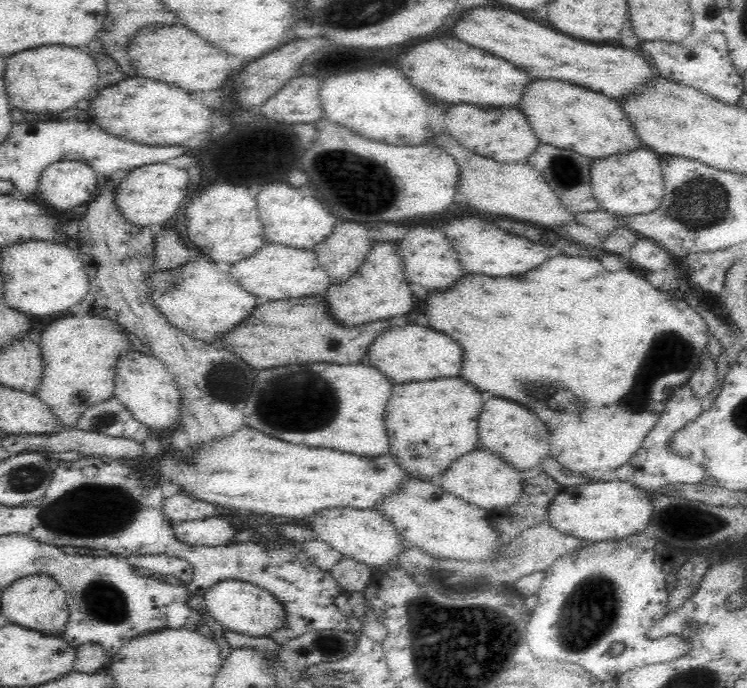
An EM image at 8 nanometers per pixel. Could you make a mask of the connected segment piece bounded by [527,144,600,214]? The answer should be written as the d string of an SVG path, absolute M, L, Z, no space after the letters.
M540 144L538 149L528 158L527 164L534 170L541 172L550 187L558 194L562 207L568 212L592 212L600 209L600 204L593 198L590 184L591 160L578 155L572 149L562 149L550 144Z

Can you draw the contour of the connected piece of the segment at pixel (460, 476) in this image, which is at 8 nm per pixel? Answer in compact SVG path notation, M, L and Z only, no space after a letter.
M472 450L466 456L458 458L437 481L446 492L493 514L496 510L514 504L522 496L522 480L525 476L525 473L514 470L510 464L494 456L492 452Z

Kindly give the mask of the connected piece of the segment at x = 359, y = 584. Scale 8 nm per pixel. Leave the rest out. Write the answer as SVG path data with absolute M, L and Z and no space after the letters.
M346 556L334 564L331 573L342 588L342 596L348 592L363 591L375 575L367 564Z

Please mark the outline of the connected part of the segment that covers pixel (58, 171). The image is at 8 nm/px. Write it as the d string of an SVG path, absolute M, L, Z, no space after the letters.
M78 160L50 164L39 175L38 194L45 207L69 219L90 203L99 190L96 172Z

